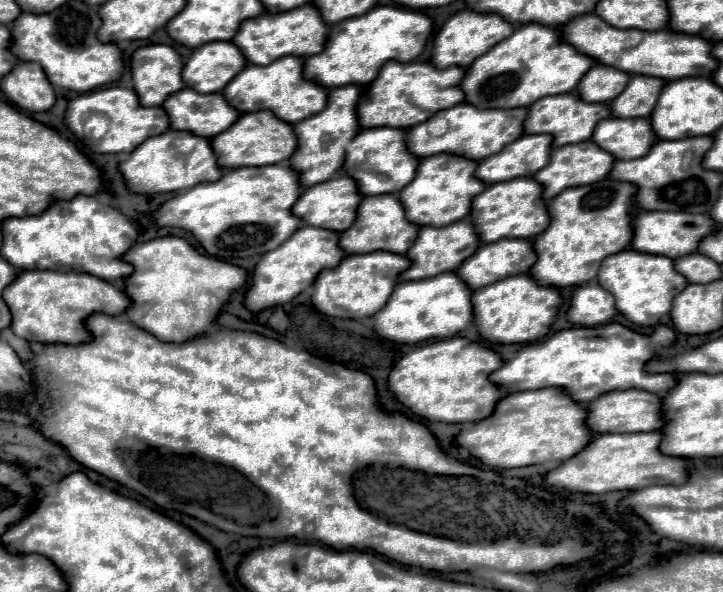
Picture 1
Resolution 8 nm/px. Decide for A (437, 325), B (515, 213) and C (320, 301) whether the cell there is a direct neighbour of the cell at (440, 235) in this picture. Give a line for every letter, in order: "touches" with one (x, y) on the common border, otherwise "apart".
A: touches (427, 277)
B: touches (474, 229)
C: touches (405, 268)

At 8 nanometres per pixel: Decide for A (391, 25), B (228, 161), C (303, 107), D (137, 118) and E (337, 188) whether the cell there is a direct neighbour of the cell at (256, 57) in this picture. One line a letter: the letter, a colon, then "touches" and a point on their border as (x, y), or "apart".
A: touches (322, 45)
B: apart
C: touches (275, 59)
D: apart
E: apart

